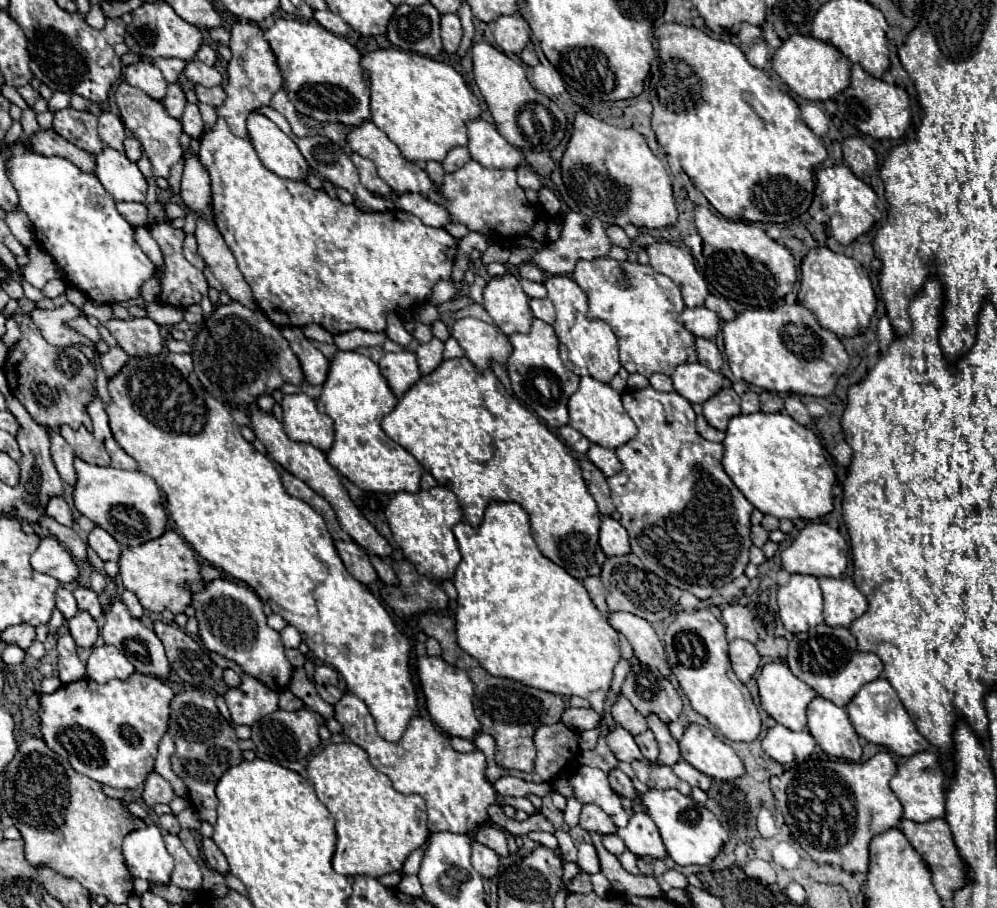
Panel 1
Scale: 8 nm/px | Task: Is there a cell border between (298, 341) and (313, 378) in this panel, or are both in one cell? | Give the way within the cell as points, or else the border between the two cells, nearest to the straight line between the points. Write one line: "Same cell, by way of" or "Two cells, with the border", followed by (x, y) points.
Same cell, by way of (298, 349)

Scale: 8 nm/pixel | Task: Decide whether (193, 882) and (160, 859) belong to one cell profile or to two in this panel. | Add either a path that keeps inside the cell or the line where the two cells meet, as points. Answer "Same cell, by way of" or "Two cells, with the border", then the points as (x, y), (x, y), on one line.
Two cells, with the border (164, 833), (163, 837), (166, 848), (175, 862), (170, 883)

